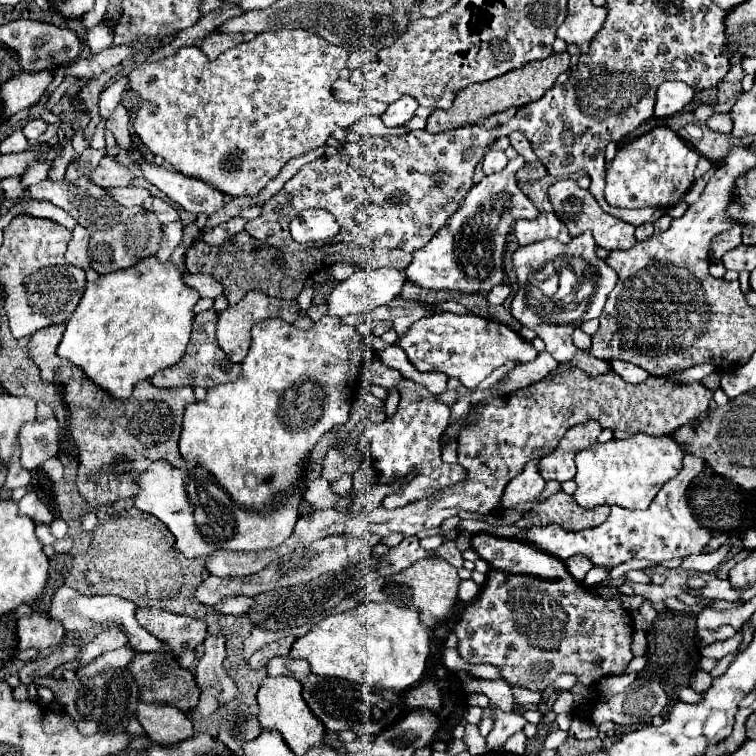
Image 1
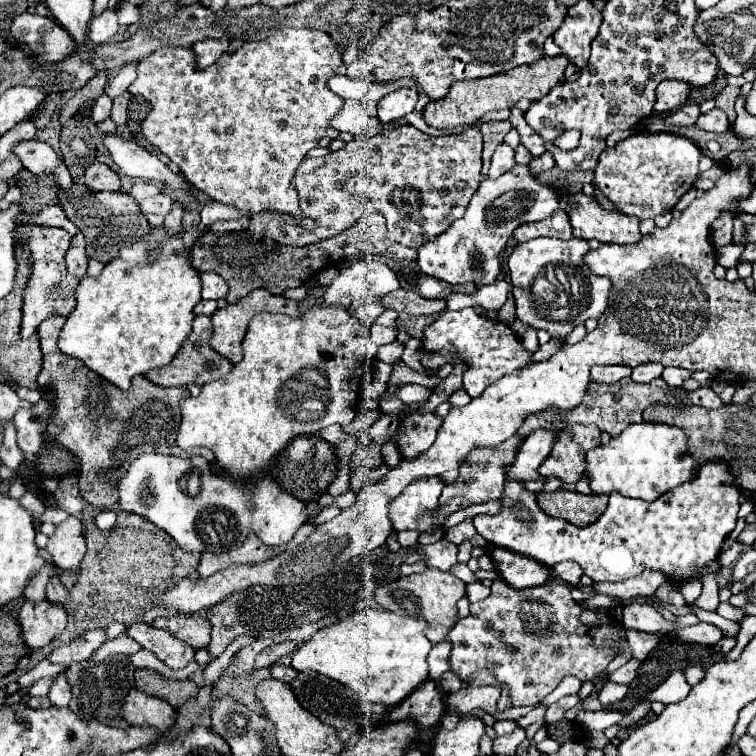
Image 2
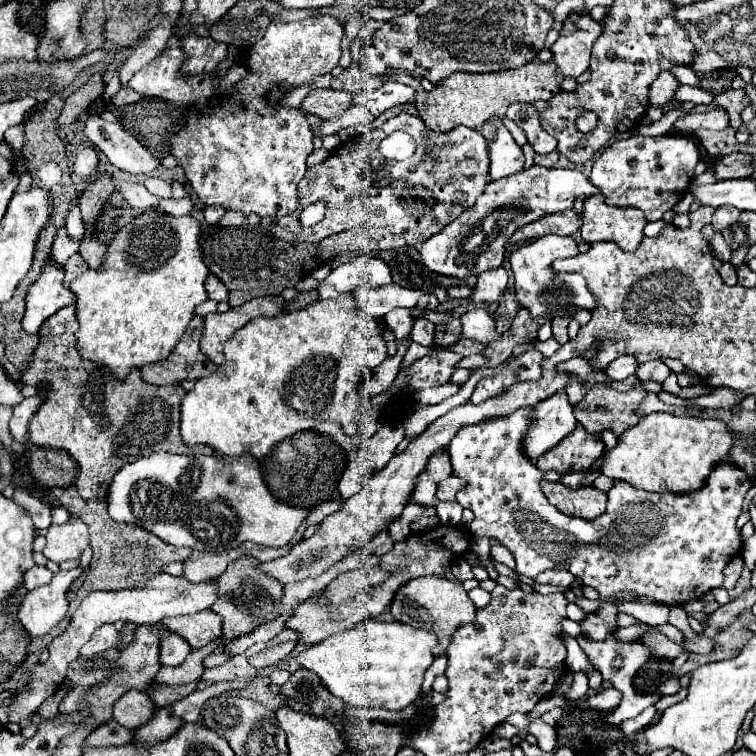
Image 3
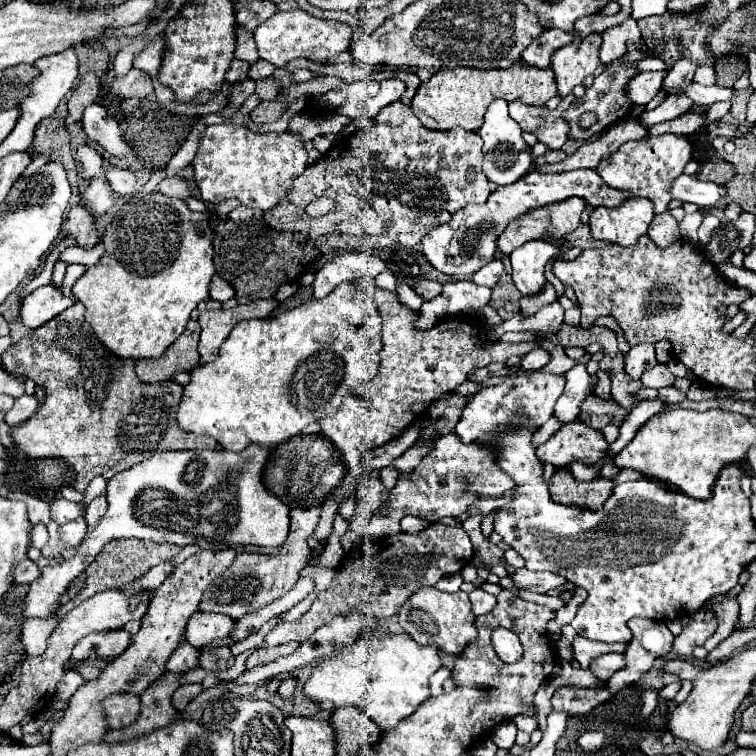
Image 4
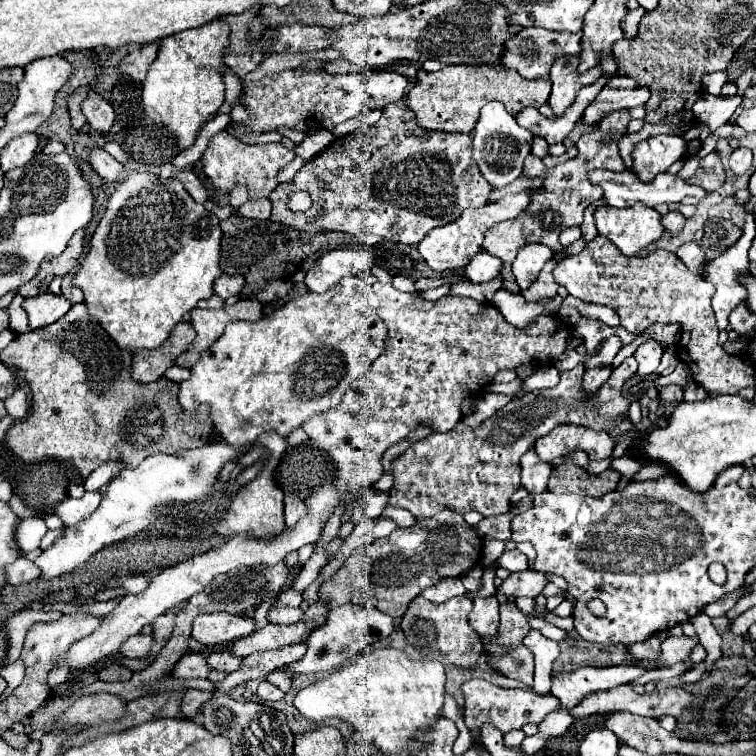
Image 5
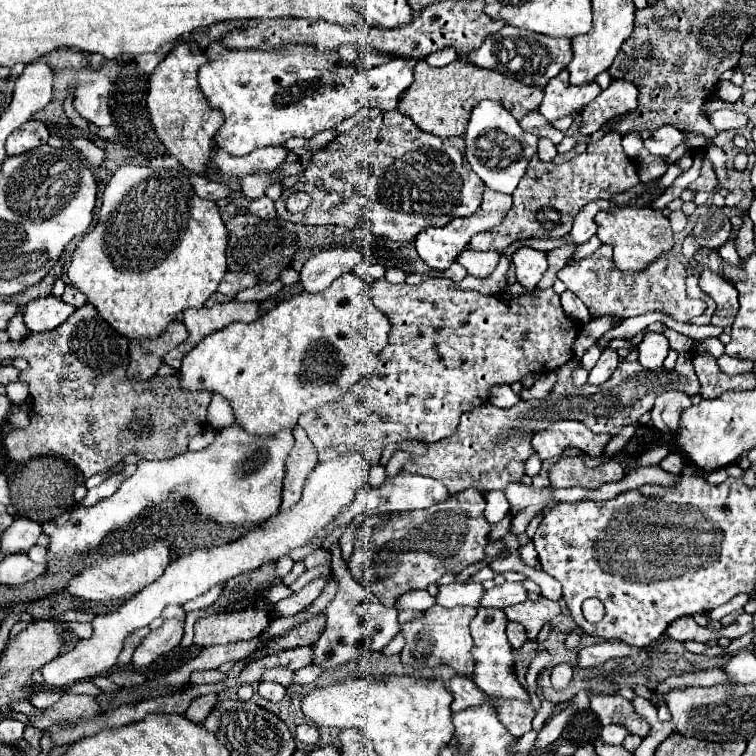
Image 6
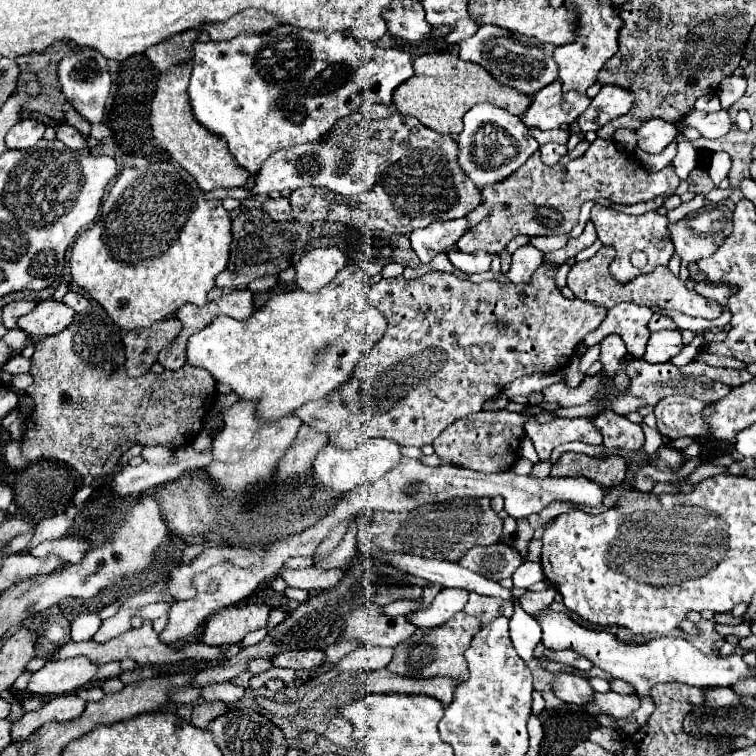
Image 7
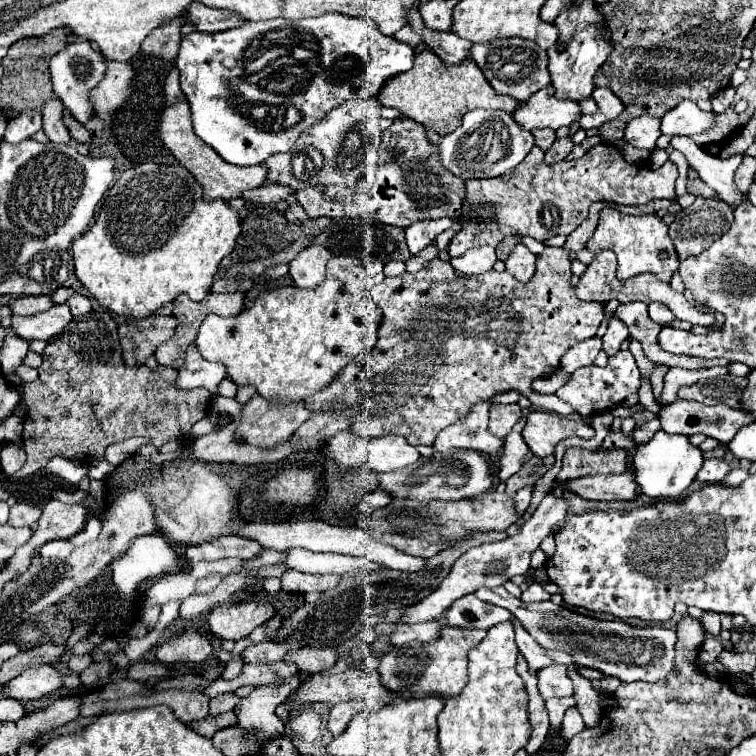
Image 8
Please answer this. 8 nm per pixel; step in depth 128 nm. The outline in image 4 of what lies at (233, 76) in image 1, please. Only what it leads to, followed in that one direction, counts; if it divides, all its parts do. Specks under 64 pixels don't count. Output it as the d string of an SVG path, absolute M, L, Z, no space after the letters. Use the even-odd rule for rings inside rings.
M304 10L278 12L268 22L260 24L254 30L254 40L258 44L260 58L278 68L286 66L294 58L308 58L308 60L314 60L316 64L330 64L334 56L348 50L350 36L352 36L352 28L348 24L314 18ZM232 124L206 126L192 162L202 200L218 204L226 198L236 198L248 208L264 212L274 208L292 188L292 180L306 170L308 154L304 140L292 132L254 132L244 126L224 130L224 126Z

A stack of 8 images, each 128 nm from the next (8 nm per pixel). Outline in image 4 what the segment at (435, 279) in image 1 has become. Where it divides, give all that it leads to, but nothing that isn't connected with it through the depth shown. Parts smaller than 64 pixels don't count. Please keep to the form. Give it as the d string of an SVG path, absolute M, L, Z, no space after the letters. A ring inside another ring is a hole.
M580 168L580 170L560 172L560 174L542 174L538 170L530 170L526 176L522 176L514 184L498 186L482 206L478 204L466 206L450 222L430 230L422 238L422 254L438 272L444 272L450 276L474 274L476 270L480 270L482 266L494 260L494 254L498 250L496 240L510 222L518 220L530 210L536 210L540 206L548 206L554 202L562 202L574 196L584 198L590 206L618 206L622 200L630 198L630 194L618 194L618 190L612 190L610 186L606 186L604 180L598 178L596 170Z

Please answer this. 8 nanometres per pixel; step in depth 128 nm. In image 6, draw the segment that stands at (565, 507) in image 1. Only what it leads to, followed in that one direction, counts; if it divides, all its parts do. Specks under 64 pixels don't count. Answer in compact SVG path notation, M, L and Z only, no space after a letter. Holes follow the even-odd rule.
M564 458L550 470L552 488L598 488L606 482L616 482L624 476L624 468L618 460L608 460L598 468L586 468L580 458Z

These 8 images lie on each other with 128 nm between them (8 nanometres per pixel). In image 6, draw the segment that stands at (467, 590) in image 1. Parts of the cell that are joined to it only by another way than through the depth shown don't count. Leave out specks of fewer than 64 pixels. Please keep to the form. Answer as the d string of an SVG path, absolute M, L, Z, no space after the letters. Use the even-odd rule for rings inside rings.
M478 608L478 614L470 622L470 634L474 638L474 676L472 680L492 698L524 698L530 700L526 688L518 682L514 670L512 670L512 648L506 638L506 616L498 608Z

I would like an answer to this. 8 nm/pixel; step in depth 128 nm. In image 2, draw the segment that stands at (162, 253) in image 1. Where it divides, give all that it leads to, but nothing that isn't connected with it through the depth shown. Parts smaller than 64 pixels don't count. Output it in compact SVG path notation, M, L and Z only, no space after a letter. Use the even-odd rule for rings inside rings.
M174 202L174 208L172 208L172 212L164 218L164 230L166 230L166 234L178 234L180 230L182 230L182 214L184 214L184 210L182 210L182 206L178 204L178 202Z

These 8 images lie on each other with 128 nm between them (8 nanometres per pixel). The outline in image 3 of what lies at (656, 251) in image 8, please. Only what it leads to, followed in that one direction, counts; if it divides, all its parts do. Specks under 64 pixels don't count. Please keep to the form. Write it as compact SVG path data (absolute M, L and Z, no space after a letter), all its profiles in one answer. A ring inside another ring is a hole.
M600 194L584 200L582 206L582 226L580 234L584 242L616 242L622 250L632 252L644 238L646 218L640 210L624 210L608 206Z

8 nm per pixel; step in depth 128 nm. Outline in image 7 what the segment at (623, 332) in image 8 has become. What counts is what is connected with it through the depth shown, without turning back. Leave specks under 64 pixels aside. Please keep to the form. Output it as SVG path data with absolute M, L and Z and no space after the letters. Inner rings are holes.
M614 334L604 338L600 342L600 346L602 346L602 352L600 352L600 362L602 362L600 376L602 376L602 382L608 382L608 380L612 380L616 376L620 360L626 358L628 352L626 352L624 342L618 336L614 336Z

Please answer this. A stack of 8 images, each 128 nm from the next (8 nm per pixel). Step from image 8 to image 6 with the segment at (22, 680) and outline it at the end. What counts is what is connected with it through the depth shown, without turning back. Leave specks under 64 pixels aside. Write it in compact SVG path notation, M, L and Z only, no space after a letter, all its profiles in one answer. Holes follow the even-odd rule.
M346 454L328 462L320 462L306 478L306 484L302 488L302 500L290 512L280 512L268 518L264 524L260 524L258 528L250 530L248 534L244 534L234 542L206 548L206 550L194 550L170 562L164 574L156 582L152 582L152 586L128 598L116 612L98 614L92 620L94 632L88 640L80 640L70 652L60 654L58 658L50 660L42 668L46 686L68 688L74 682L90 680L98 674L106 674L116 664L118 654L122 652L124 638L132 634L136 628L148 626L154 618L160 616L160 612L166 606L170 604L182 606L184 602L194 600L200 594L206 594L212 586L226 582L236 574L260 568L266 562L276 562L278 558L286 556L290 550L304 546L318 530L322 530L330 520L334 520L348 502L354 500L356 490L364 486L366 474L368 474L368 462L364 460L362 454Z

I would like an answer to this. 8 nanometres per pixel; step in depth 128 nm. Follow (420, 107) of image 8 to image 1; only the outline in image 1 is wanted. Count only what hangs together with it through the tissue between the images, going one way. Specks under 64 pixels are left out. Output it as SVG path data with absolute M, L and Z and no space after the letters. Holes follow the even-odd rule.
M560 52L560 54L552 54L546 60L536 60L530 62L526 66L522 66L520 70L508 72L500 78L488 80L484 84L476 84L476 86L468 86L468 90L462 90L460 96L456 96L456 102L452 104L450 110L434 110L428 118L428 126L426 130L430 134L438 134L438 132L446 132L452 128L460 128L464 124L480 124L482 118L492 116L496 112L502 112L510 106L526 106L530 102L536 102L544 96L544 92L548 88L554 86L556 78L570 70L570 54L568 52Z

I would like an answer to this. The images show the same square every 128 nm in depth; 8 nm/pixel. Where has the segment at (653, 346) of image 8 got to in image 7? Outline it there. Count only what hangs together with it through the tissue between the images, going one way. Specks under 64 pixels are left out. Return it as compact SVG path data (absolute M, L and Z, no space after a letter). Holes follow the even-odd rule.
M616 304L606 312L604 322L590 332L582 341L586 347L600 343L609 334L618 334L628 352L636 358L644 354L644 342L648 340L648 320L652 318L652 310L636 304ZM704 354L704 356L696 356L696 360L700 362L708 362L710 366L716 368L736 368L736 370L744 370L746 364L740 360L732 360L728 356L720 356L720 354Z

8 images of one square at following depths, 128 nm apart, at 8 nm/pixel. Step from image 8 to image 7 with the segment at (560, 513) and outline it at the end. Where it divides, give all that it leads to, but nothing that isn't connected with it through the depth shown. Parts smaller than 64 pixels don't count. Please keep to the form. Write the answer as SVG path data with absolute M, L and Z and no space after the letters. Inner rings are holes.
M492 544L492 546L478 546L476 550L468 550L458 560L462 566L470 568L472 572L484 574L492 580L510 578L514 570L522 564L522 556L514 552L514 548L504 544Z

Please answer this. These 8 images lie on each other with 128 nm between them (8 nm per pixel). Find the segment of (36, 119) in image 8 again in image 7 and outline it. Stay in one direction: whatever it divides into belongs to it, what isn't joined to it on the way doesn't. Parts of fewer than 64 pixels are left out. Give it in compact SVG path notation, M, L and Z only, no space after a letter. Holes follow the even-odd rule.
M22 120L6 134L6 146L12 150L24 150L32 148L42 136L46 126L38 120Z

